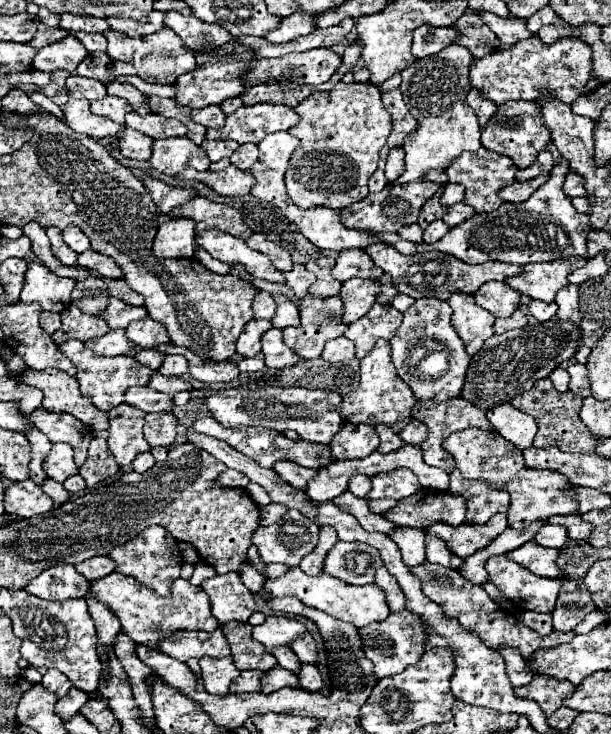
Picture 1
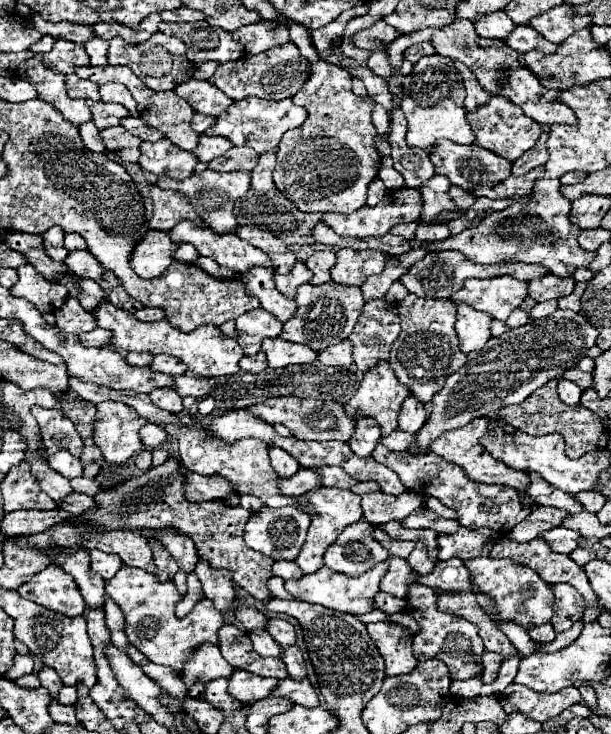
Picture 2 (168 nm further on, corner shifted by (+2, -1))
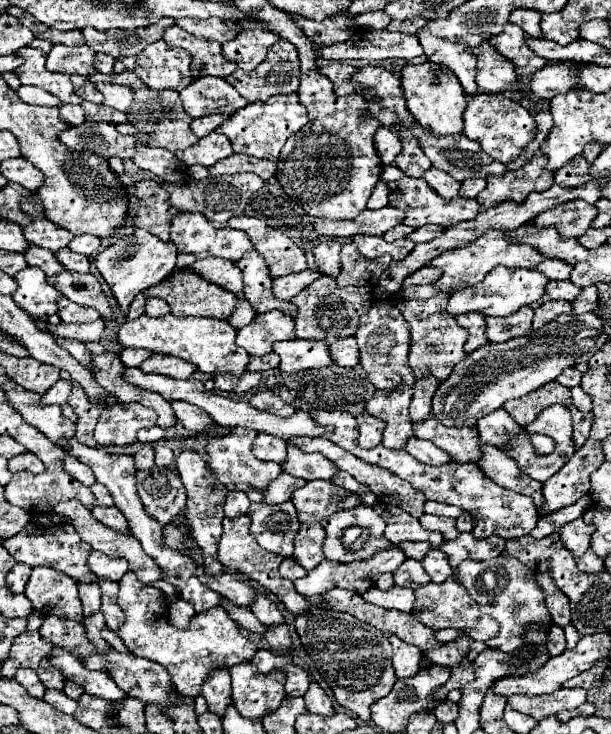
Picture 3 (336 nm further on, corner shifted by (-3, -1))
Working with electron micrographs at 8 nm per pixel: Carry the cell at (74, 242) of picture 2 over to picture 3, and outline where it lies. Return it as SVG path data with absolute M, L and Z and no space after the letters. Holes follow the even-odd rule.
M78 235L70 241L68 245L74 253L82 253L82 255L88 255L88 257L94 257L100 249L100 239L94 237L94 235Z

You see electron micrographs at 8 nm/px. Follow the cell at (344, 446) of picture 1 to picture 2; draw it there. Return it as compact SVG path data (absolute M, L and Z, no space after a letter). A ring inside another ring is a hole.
M363 417L357 421L357 429L355 435L351 437L351 443L347 443L351 447L351 451L357 457L369 457L371 451L375 449L375 445L379 443L381 431L379 431L379 423L371 417Z

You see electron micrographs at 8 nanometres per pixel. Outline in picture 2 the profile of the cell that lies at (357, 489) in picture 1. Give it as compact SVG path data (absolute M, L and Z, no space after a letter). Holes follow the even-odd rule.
M325 465L325 467L317 467L315 471L317 471L317 475L321 477L321 485L325 485L325 487L351 489L351 485L359 483L359 481L355 481L353 477L349 477L349 475L347 475L343 469L339 469L339 467Z

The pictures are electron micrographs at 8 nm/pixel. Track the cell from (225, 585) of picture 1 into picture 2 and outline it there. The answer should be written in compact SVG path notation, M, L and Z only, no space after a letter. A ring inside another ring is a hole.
M199 559L195 567L195 575L203 585L205 597L211 599L221 613L225 613L235 601L235 587L231 575L223 569L213 569L205 559Z

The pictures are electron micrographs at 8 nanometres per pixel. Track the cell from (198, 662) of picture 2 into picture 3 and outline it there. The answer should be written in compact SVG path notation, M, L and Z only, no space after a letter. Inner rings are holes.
M212 669L208 681L202 685L202 697L208 703L208 711L224 715L230 695L230 669Z

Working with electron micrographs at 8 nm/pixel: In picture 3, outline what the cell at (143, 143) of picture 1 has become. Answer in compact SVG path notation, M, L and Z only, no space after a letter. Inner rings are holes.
M84 121L78 127L66 129L58 137L72 151L98 153L106 159L110 159L112 155L120 159L132 159L136 153L136 137L118 133L116 125L112 123Z

